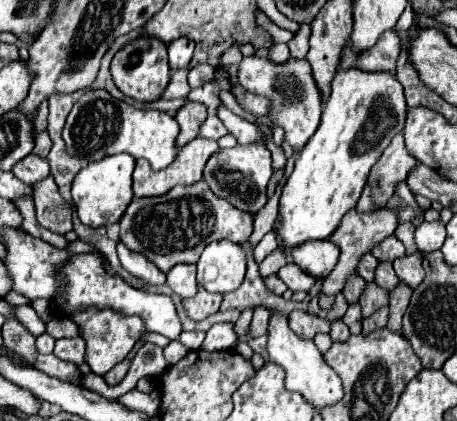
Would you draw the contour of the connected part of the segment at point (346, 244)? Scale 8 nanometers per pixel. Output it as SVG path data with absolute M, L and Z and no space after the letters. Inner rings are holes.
M383 208L383 212L379 212L379 216L371 216L371 212L357 212L357 210L351 210L345 218L343 218L343 224L339 226L339 232L335 232L335 236L331 236L331 240L335 244L339 244L341 248L341 256L339 256L339 264L333 268L333 272L323 280L321 284L321 290L319 294L329 294L329 296L335 296L339 292L343 292L345 288L345 282L357 274L357 266L359 266L359 260L363 254L371 252L377 244L381 244L387 236L391 236L397 228L397 214L391 212L389 208Z

